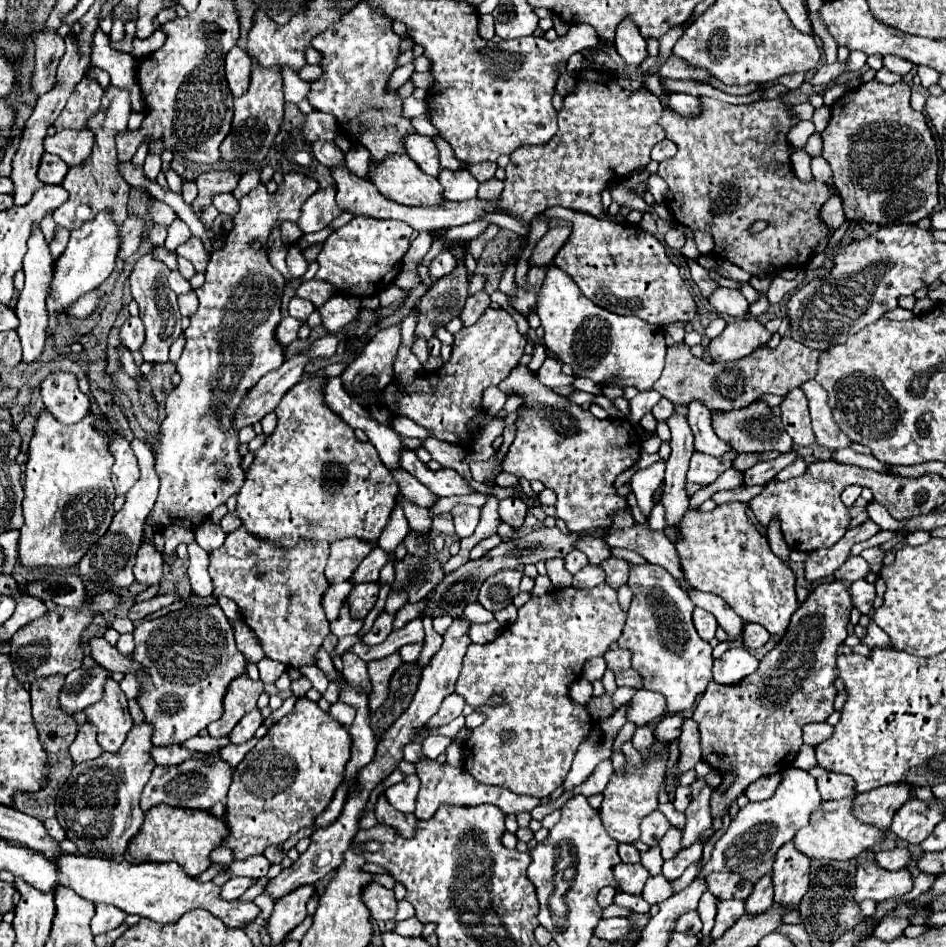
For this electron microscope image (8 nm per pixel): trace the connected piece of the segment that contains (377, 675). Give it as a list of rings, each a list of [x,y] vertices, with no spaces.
[[[394,652],[394,654],[390,654],[390,656],[382,658],[382,660],[368,662],[368,674],[370,674],[372,686],[374,686],[374,692],[368,696],[370,714],[374,714],[374,712],[386,702],[390,678],[392,678],[392,674],[398,670],[400,664],[402,664],[400,652]]]

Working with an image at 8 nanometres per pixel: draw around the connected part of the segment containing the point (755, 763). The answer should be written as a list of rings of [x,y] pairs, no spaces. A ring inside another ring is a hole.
[[[842,580],[818,584],[792,614],[788,634],[766,654],[752,678],[746,678],[740,686],[708,684],[692,716],[700,726],[702,758],[718,772],[732,766],[738,770],[726,794],[714,790],[712,816],[722,818],[730,802],[744,794],[760,776],[780,774],[790,768],[802,746],[802,726],[808,722],[824,722],[834,712],[836,656],[848,636],[846,626],[852,608],[850,590]]]

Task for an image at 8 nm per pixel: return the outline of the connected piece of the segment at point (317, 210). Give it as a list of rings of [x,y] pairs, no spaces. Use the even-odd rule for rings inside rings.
[[[336,186],[322,188],[304,202],[298,226],[304,234],[318,232],[318,230],[326,228],[340,214],[342,214],[342,210],[336,204]]]

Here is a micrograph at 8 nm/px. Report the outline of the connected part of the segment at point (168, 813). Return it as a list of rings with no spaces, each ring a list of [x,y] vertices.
[[[158,804],[146,812],[144,824],[138,834],[128,844],[124,852],[124,860],[140,864],[140,862],[178,862],[190,876],[198,876],[212,866],[210,852],[218,848],[228,836],[228,826],[222,818],[206,810],[190,810],[190,808],[172,808]]]

